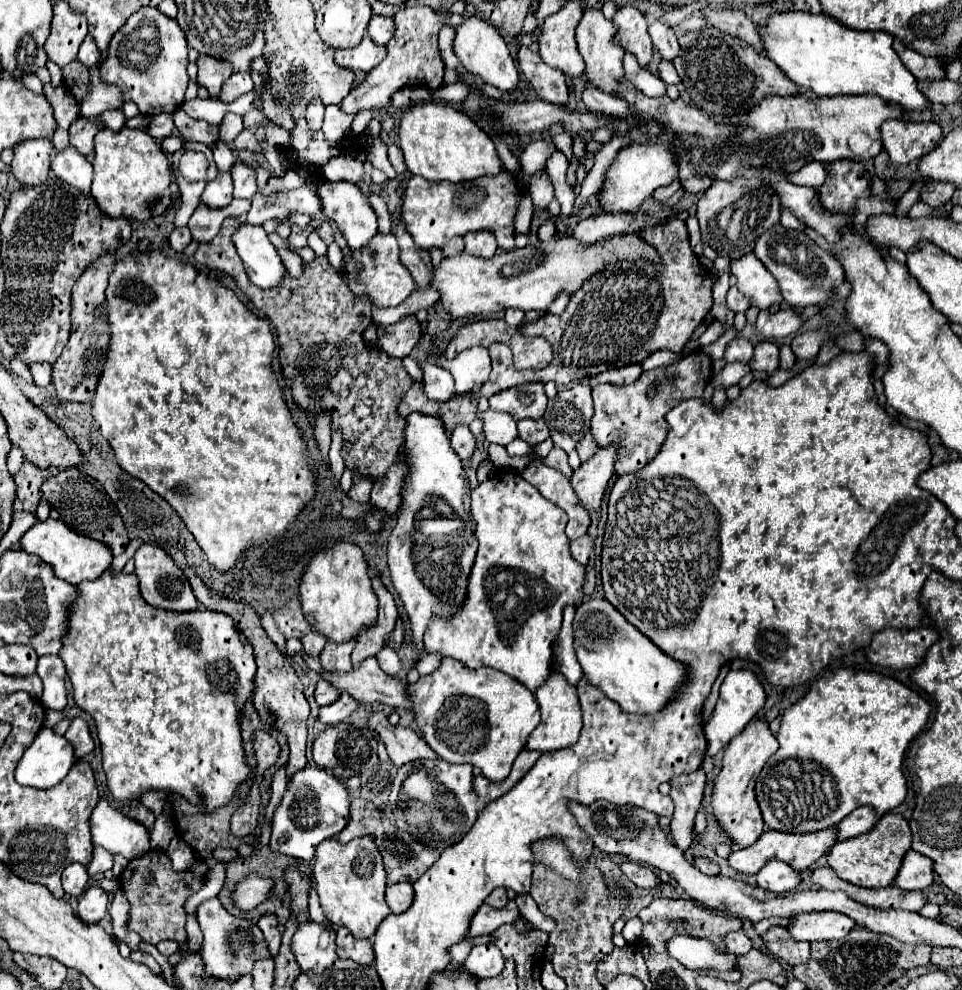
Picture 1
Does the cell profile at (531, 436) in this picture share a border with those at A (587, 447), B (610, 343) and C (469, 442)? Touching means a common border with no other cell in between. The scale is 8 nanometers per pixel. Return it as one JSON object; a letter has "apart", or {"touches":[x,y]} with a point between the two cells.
{"A":"apart","B":"apart","C":"apart"}

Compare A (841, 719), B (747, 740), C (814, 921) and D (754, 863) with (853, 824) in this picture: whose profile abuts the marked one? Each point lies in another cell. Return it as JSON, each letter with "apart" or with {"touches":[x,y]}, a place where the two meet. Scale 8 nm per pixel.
{"A":{"touches":[860,807]},"B":"apart","C":"apart","D":{"touches":[838,832]}}

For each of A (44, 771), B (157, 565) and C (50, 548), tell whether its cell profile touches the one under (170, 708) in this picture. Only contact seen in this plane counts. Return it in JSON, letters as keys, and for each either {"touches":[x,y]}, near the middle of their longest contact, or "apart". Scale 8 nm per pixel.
{"A":"apart","B":{"touches":[157,606]},"C":{"touches":[91,580]}}

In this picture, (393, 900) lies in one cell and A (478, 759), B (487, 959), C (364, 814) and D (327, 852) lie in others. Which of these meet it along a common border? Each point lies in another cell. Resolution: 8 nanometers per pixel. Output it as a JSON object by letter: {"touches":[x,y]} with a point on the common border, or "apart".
{"A":"apart","B":"apart","C":{"touches":[399,881]},"D":{"touches":[386,901]}}

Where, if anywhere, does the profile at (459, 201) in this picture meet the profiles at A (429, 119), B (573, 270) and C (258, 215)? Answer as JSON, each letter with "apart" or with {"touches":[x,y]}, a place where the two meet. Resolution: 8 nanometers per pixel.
{"A":{"touches":[452,181]},"B":{"touches":[507,250]},"C":"apart"}

